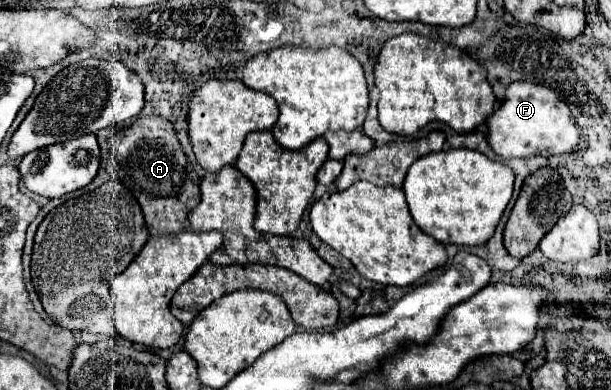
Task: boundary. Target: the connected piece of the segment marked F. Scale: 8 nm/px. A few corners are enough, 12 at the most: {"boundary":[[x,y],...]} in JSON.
{"boundary":[[512,82],[486,124],[504,160],[574,152],[580,130],[554,90]]}

